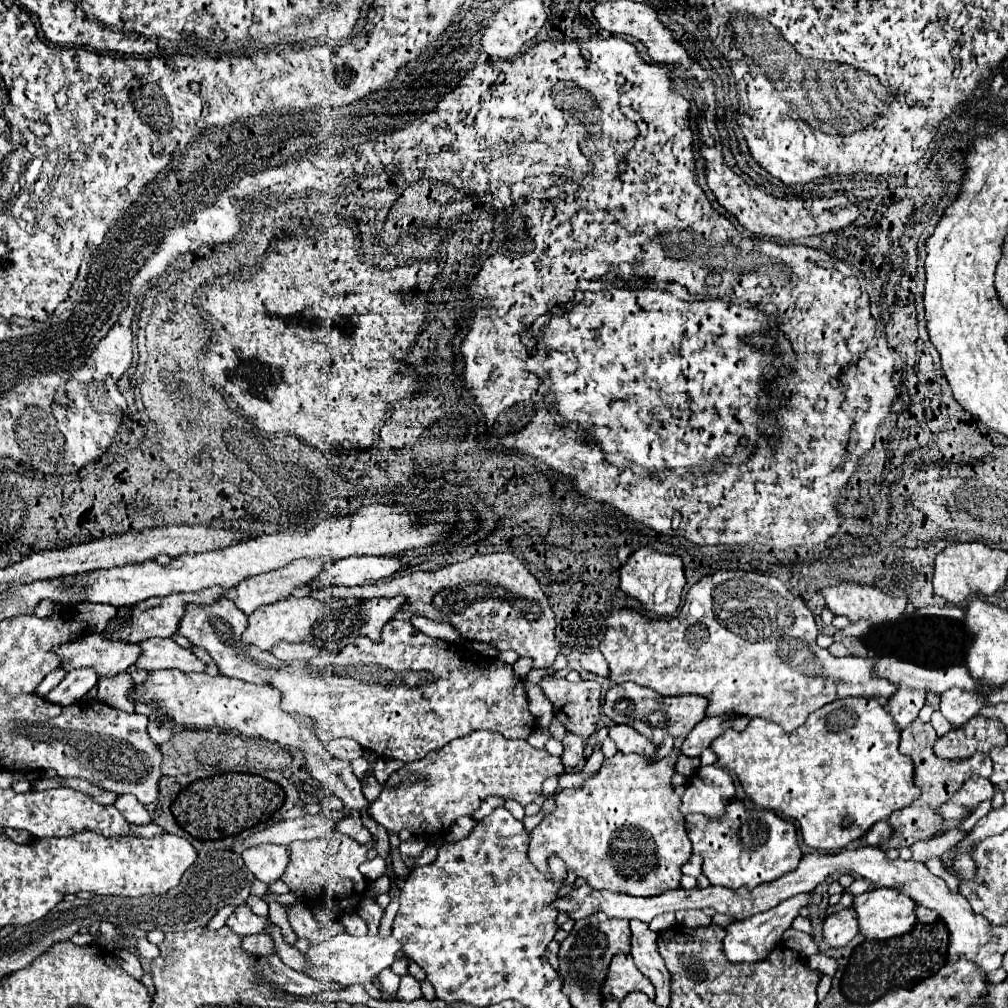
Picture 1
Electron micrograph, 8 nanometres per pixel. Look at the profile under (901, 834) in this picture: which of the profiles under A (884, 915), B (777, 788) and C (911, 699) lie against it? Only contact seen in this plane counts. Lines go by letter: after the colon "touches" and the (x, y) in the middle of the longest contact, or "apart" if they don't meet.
A: apart
B: touches (912, 778)
C: touches (910, 724)

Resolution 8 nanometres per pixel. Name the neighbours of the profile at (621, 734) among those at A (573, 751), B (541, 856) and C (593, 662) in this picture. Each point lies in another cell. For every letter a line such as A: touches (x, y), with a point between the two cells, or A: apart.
A: apart
B: touches (637, 754)
C: apart

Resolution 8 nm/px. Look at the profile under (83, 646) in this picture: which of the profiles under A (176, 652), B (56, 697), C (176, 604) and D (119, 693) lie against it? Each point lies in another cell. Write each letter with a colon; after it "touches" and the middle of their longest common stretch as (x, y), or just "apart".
A: touches (139, 653)
B: touches (85, 667)
C: touches (118, 640)
D: touches (113, 675)

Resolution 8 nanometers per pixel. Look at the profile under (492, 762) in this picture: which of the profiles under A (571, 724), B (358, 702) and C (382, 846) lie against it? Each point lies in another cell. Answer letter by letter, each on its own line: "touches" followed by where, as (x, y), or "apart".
A: apart
B: touches (464, 736)
C: touches (378, 823)

